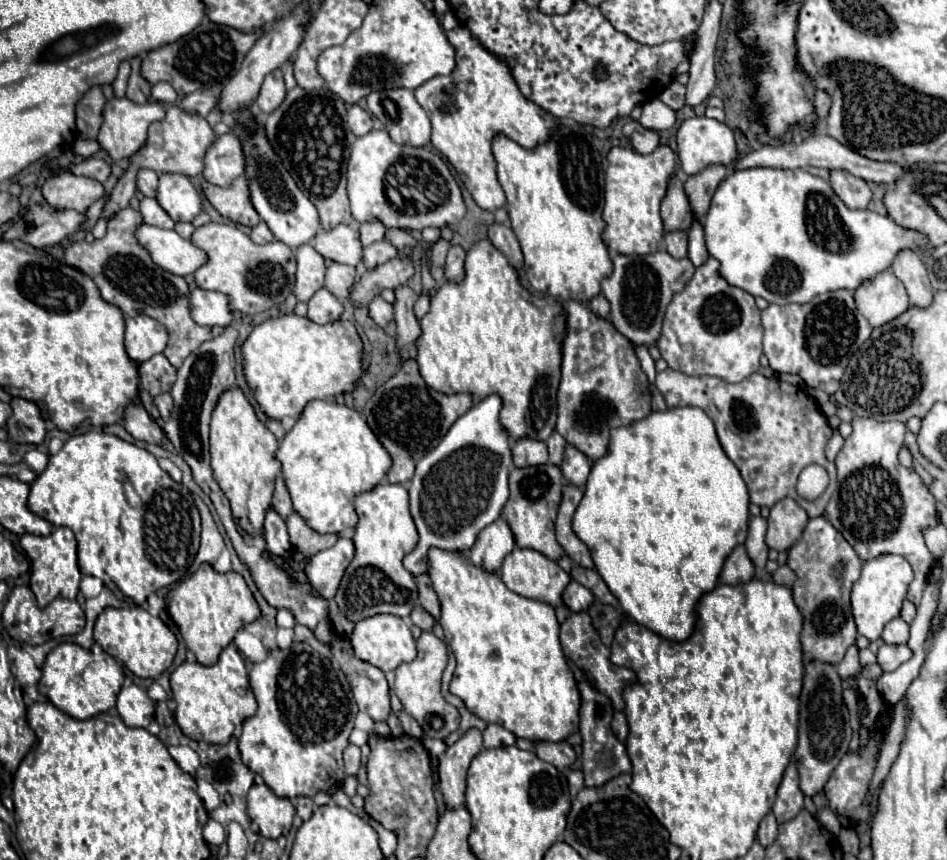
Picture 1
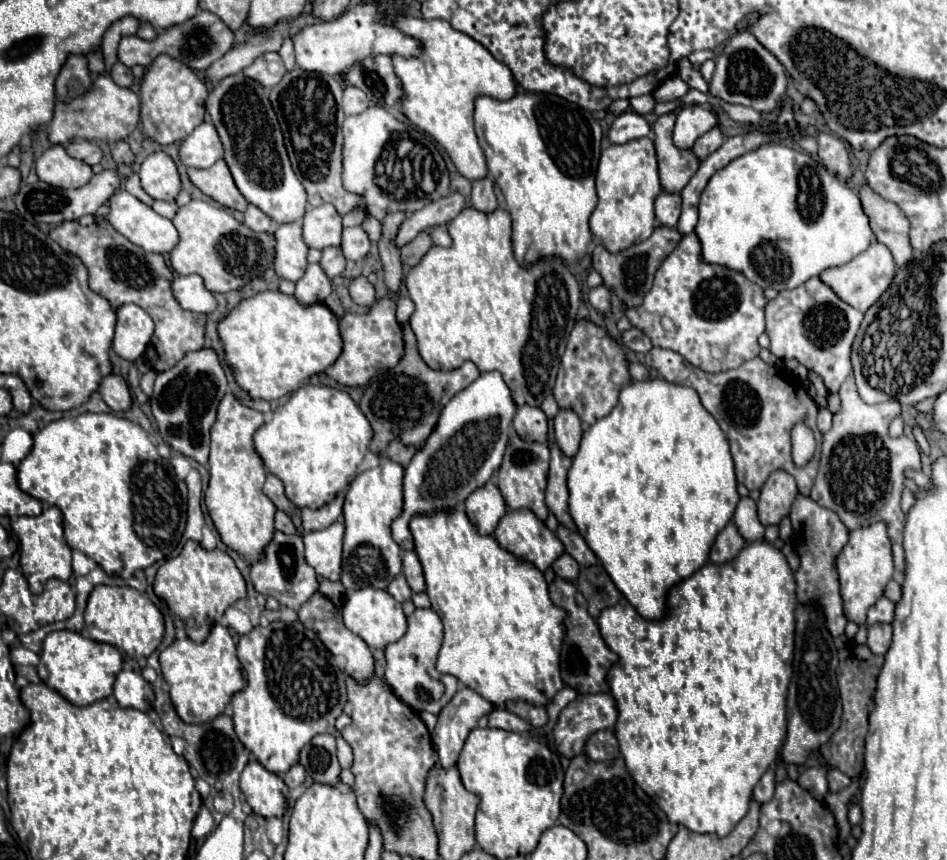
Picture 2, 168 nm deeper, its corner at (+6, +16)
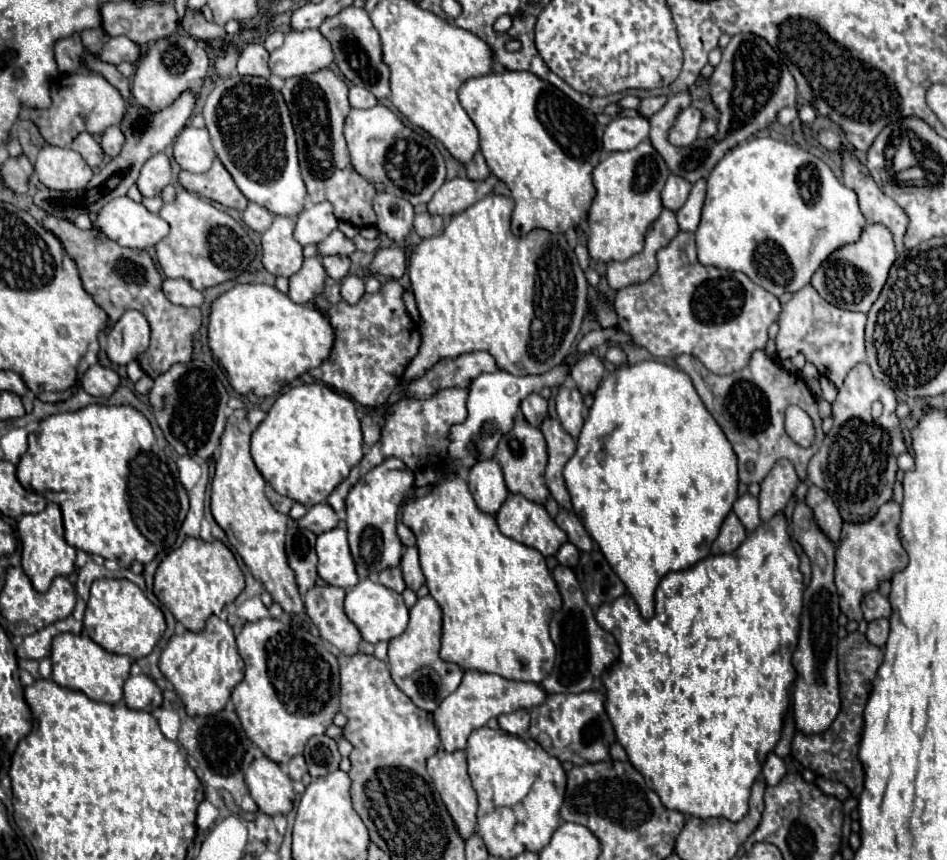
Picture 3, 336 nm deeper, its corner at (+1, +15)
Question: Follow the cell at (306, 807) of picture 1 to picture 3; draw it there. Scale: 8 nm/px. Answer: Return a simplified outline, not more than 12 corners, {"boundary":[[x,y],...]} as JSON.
{"boundary":[[303,755],[293,757],[285,771],[291,779],[307,773]]}

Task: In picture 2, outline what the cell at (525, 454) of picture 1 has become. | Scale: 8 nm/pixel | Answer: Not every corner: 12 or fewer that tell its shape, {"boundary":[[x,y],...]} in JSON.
{"boundary":[[520,406],[514,430],[522,440],[546,442],[548,418],[540,408]]}

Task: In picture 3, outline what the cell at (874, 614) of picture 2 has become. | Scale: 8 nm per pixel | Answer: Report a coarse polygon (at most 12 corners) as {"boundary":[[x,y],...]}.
{"boundary":[[879,591],[863,597],[867,621],[889,617],[891,605]]}

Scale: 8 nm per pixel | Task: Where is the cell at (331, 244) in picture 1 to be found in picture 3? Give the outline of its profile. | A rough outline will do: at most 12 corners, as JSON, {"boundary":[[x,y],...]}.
{"boundary":[[307,205],[295,221],[301,245],[319,243],[339,221],[333,207]]}

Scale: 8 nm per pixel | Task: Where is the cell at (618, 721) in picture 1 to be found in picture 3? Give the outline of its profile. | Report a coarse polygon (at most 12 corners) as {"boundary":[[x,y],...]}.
{"boundary":[[599,691],[549,695],[531,737],[573,765],[609,759],[613,725]]}

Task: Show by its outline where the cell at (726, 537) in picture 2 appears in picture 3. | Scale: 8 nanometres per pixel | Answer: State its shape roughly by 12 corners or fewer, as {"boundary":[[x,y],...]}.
{"boundary":[[729,513],[711,545],[715,555],[733,553],[747,537],[735,513]]}

